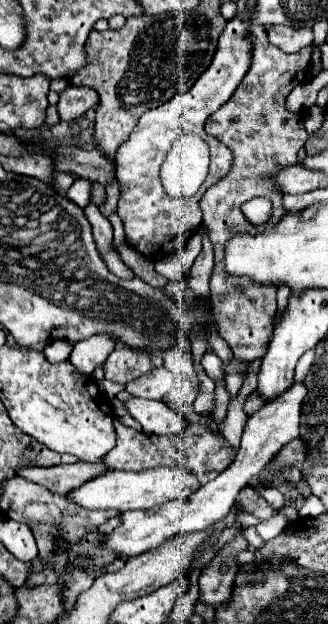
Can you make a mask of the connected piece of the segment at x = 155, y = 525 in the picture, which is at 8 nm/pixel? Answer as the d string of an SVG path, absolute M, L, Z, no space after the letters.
M295 382L283 396L265 404L261 410L257 410L253 416L249 416L245 432L243 432L243 440L241 440L241 450L237 452L237 458L233 460L233 464L229 468L225 468L209 484L195 490L183 502L167 502L167 504L159 504L151 510L125 512L123 524L119 528L115 528L111 534L107 534L103 546L113 550L115 554L139 556L139 554L163 544L163 540L169 540L171 536L177 536L181 532L199 532L199 530L223 520L231 512L231 502L235 506L239 490L245 484L249 484L251 478L257 476L287 442L291 442L293 438L299 436L299 420L301 420L305 396L307 396L305 384Z

